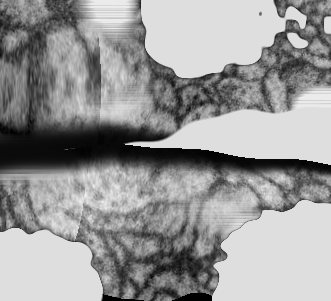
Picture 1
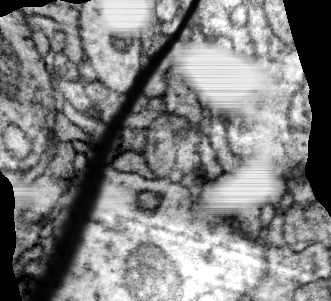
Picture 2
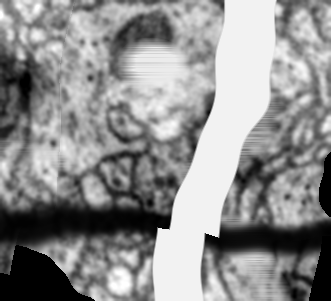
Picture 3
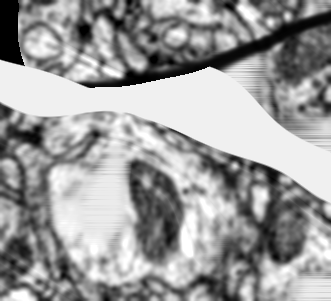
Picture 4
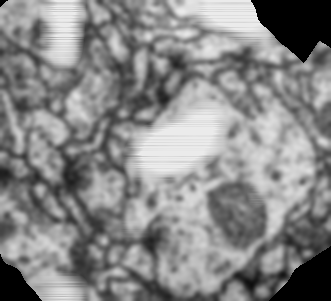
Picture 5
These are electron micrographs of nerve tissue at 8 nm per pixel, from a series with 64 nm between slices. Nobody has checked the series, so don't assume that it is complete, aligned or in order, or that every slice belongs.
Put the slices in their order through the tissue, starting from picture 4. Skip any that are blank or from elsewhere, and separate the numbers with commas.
4, 1, 5, 2, 3

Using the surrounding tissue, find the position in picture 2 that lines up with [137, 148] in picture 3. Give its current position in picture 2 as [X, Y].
[154, 179]

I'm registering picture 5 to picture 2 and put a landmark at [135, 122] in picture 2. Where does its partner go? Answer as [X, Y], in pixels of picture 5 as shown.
[95, 138]

